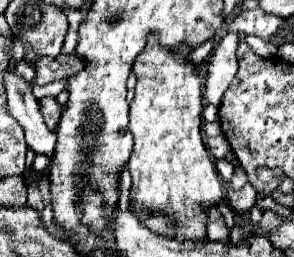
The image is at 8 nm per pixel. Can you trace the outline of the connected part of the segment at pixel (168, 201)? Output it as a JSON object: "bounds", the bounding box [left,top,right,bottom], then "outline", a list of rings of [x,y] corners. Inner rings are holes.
{"bounds":[127,33,223,241],"outline":[[[151,33],[145,49],[137,55],[133,63],[137,85],[129,107],[129,131],[133,133],[135,145],[127,169],[133,177],[137,209],[175,213],[179,221],[175,239],[205,241],[205,207],[223,201],[223,183],[201,139],[203,65],[189,61],[191,51],[185,43],[177,49],[167,49]]]}

